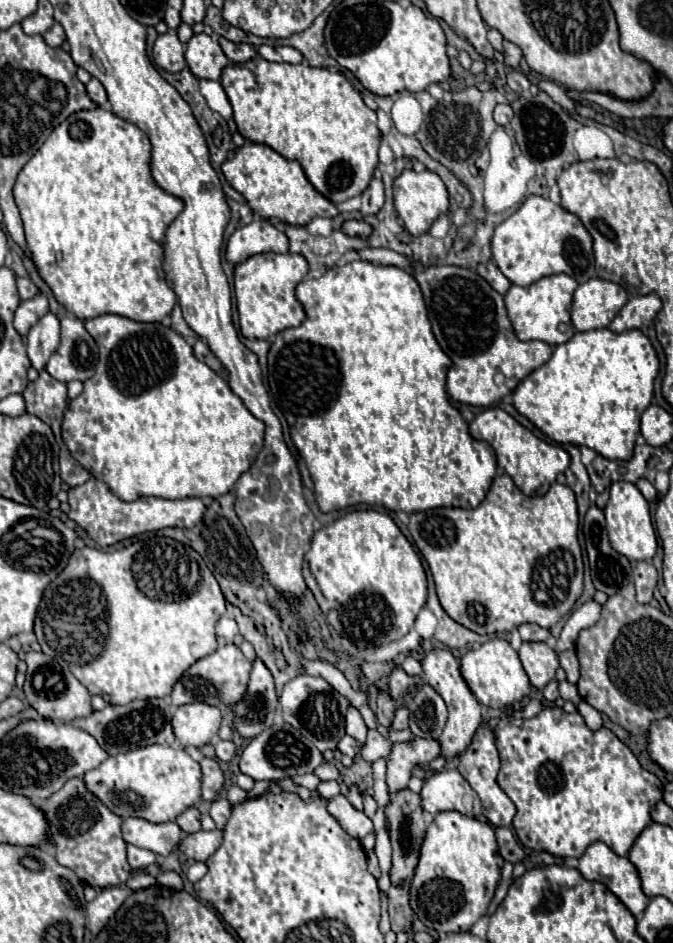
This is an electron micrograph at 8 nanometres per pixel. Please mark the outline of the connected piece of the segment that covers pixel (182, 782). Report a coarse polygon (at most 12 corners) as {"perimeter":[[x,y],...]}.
{"perimeter":[[153,744],[85,784],[121,818],[169,822],[201,800],[201,766]]}

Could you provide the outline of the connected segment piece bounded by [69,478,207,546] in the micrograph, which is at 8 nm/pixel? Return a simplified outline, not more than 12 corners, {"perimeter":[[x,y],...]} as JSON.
{"perimeter":[[89,478],[69,488],[69,518],[99,546],[193,528],[201,498],[119,500]]}

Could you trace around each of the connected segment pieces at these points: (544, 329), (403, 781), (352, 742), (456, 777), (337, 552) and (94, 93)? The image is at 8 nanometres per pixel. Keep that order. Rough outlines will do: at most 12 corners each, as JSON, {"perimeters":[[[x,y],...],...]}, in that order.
{"perimeters":[[[577,282],[513,284],[505,306],[517,338],[551,346],[575,334]],[[415,738],[393,744],[389,792],[405,788],[411,772],[441,754],[441,742]],[[351,736],[339,742],[343,754],[351,758],[361,756],[361,746]],[[455,768],[425,780],[423,808],[431,814],[483,812],[478,795]],[[347,512],[305,558],[357,646],[403,638],[427,578],[387,514]],[[97,78],[87,84],[87,94],[101,108],[109,110],[107,92]]]}

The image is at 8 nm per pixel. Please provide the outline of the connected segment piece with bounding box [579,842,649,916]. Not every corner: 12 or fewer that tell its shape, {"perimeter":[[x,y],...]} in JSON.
{"perimeter":[[595,842],[579,858],[587,880],[603,882],[639,916],[649,904],[629,858]]}

